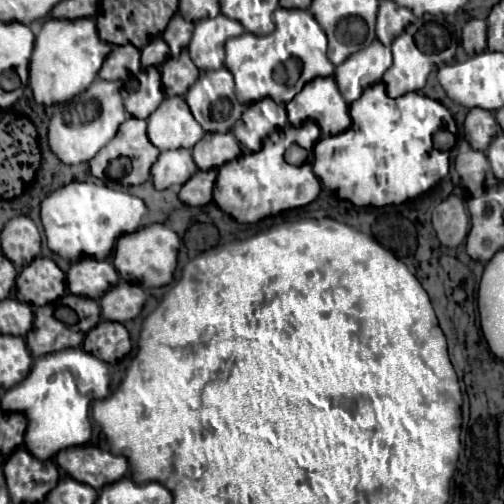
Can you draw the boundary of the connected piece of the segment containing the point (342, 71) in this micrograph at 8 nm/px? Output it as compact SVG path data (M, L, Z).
M379 40L351 54L341 66L335 68L335 80L343 98L349 104L357 100L367 86L373 86L381 80L389 66L391 66L391 48L385 48Z

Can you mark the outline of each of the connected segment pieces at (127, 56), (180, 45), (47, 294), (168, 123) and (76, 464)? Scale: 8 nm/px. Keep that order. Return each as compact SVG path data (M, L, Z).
M127 44L127 46L113 46L111 54L105 58L103 68L99 72L99 76L103 80L123 80L129 76L129 62L131 62L131 54L137 48Z
M175 14L175 16L171 18L171 22L167 24L167 30L165 30L161 36L163 36L163 40L169 44L171 56L177 58L179 52L189 44L191 34L193 34L193 24L185 22L179 14Z
M35 258L17 278L17 296L31 306L45 306L65 294L65 272L49 258Z
M181 96L175 98L165 98L159 106L159 110L155 110L155 114L151 114L151 118L147 118L147 136L151 140L153 146L157 146L159 150L175 150L175 148L193 148L201 138L203 138L203 128L199 126L199 122L195 122L187 102Z
M91 444L61 450L55 460L77 482L89 484L95 490L101 490L103 486L125 478L129 470L125 456L115 456Z

